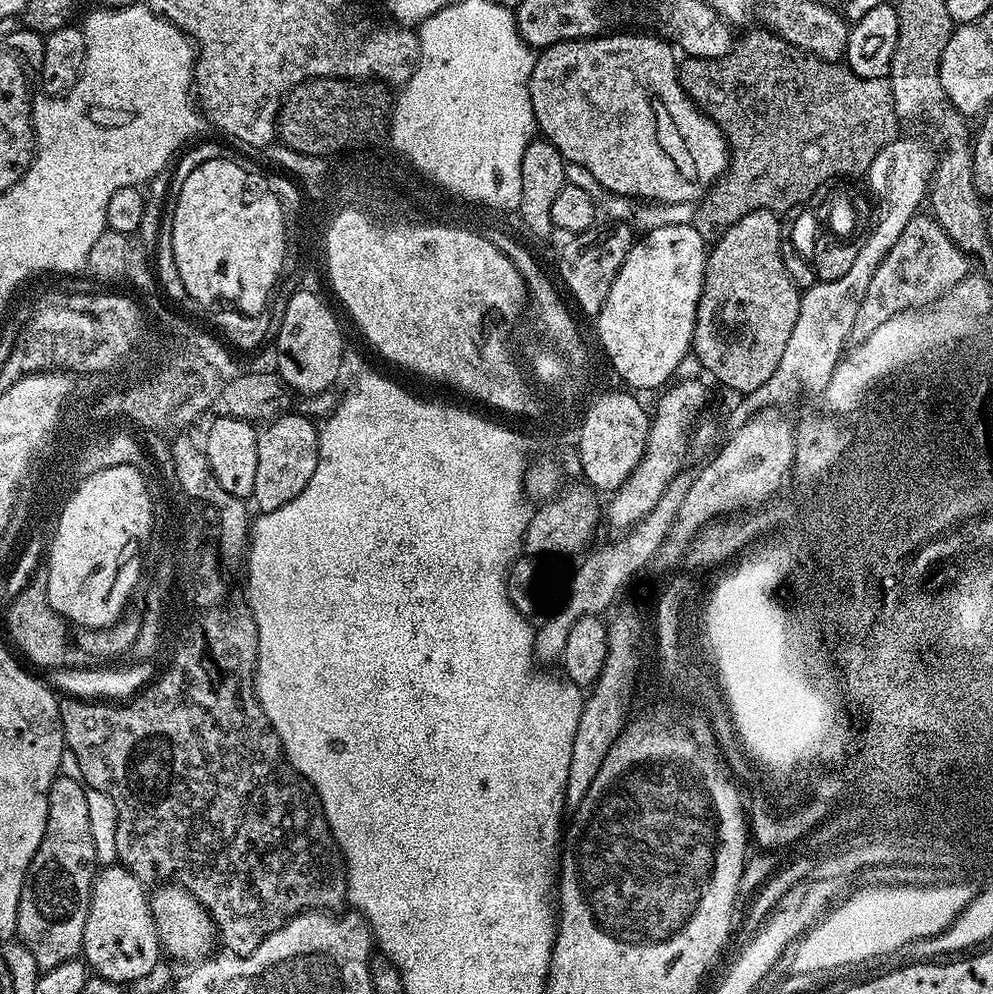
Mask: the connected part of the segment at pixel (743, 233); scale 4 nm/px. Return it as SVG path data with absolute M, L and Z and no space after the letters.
M751 212L734 226L730 226L711 245L704 261L704 280L696 306L696 321L692 331L691 351L696 352L700 364L720 384L733 388L739 394L758 390L778 370L782 353L794 322L798 322L801 289L796 289L797 281L786 270L780 253L781 217L775 212Z

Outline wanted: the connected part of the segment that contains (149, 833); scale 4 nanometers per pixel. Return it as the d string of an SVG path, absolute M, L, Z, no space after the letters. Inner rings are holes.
M205 567L194 586L192 606L200 610L200 614L196 622L183 629L170 669L163 669L152 683L142 688L127 702L61 699L60 721L67 751L74 753L80 763L83 783L88 788L102 790L102 794L109 796L118 810L117 861L142 881L160 879L160 882L171 882L185 888L212 915L219 943L224 943L229 953L249 956L267 936L277 932L287 920L293 920L300 913L339 909L339 904L343 905L348 899L348 869L344 866L344 855L340 853L336 839L332 837L318 794L313 790L311 782L288 763L278 734L266 718L260 700L256 697L254 673L258 658L258 626L251 611L245 606L237 607L228 602L231 595L229 585L224 585L224 580L216 568Z

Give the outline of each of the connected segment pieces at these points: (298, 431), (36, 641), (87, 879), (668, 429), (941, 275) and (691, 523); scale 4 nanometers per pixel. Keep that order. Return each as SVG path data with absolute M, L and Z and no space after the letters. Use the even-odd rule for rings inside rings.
M288 410L267 421L259 429L256 441L258 470L254 474L254 490L250 500L253 505L256 503L260 507L261 513L273 512L286 506L286 502L294 502L294 498L306 490L306 482L314 478L314 470L318 466L320 429L312 417Z
M40 566L35 570L23 591L11 600L6 609L8 609L6 622L10 636L32 663L44 670L89 667L90 659L76 645L68 621L50 606L48 571L45 567Z
M63 774L57 775L48 791L46 830L28 867L16 919L16 936L36 960L37 969L47 970L81 955L86 914L92 901L92 881L97 871L85 785Z
M684 380L681 384L673 383L659 393L660 401L656 404L656 412L651 413L648 426L648 437L644 443L644 453L638 466L622 482L622 486L611 493L606 504L606 524L619 530L627 530L635 526L647 512L662 498L664 488L676 476L681 475L684 458L684 427L692 416L692 411L707 398L708 392L696 380Z
M917 214L910 222L906 222L906 230L902 230L902 238L890 246L886 258L874 270L874 278L870 278L870 286L866 290L866 298L860 307L859 319L861 321L879 322L890 319L892 315L908 309L918 309L932 300L938 300L944 292L951 290L960 280L966 278L970 272L969 257L950 238L935 218L928 214Z
M775 407L765 408L744 424L735 425L736 433L720 449L717 447L711 453L712 461L696 477L691 477L688 493L680 507L679 523L684 523L690 530L700 529L716 517L738 513L749 506L757 506L785 487L784 475L790 470L793 471L796 463L796 428L780 412L783 411Z

